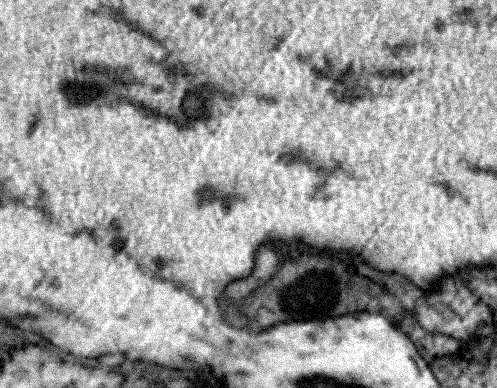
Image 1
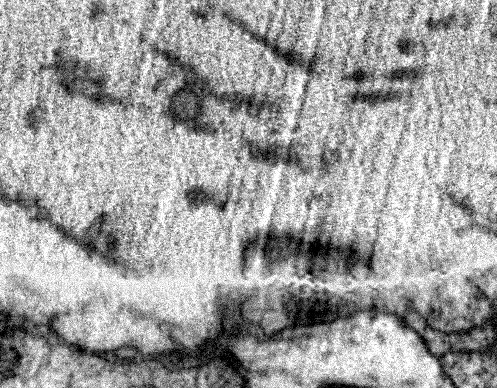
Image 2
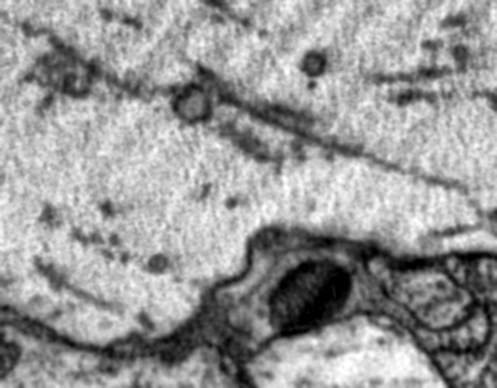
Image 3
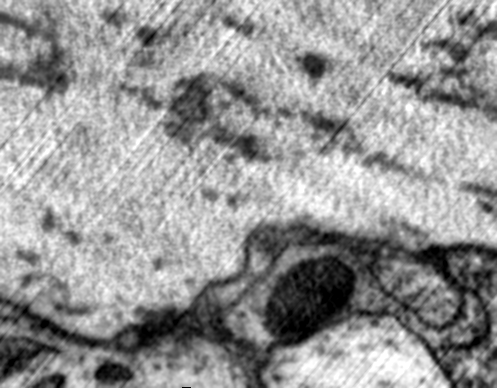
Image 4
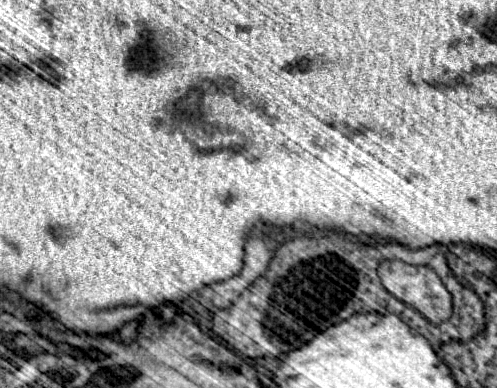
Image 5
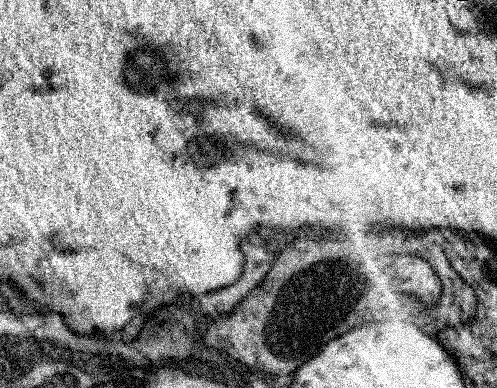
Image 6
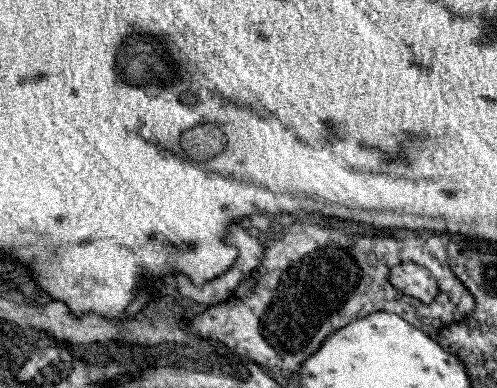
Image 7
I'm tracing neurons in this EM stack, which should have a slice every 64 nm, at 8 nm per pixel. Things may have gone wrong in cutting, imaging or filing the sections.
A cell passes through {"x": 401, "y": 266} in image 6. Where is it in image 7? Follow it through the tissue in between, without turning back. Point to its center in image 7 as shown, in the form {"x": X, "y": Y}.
{"x": 418, "y": 281}

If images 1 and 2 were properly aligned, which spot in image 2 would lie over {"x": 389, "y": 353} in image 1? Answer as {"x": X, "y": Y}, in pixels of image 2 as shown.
{"x": 397, "y": 352}

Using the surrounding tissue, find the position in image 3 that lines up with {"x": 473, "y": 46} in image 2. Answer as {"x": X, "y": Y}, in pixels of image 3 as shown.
{"x": 481, "y": 45}

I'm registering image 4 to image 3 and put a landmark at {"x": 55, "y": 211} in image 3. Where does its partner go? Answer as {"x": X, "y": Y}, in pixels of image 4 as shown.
{"x": 55, "y": 211}

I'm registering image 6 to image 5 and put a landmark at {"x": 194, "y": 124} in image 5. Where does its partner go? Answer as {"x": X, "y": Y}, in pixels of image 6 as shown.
{"x": 197, "y": 133}

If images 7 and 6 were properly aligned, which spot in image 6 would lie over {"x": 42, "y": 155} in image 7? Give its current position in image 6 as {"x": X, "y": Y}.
{"x": 45, "y": 164}

